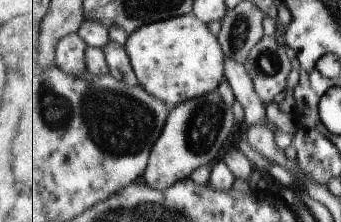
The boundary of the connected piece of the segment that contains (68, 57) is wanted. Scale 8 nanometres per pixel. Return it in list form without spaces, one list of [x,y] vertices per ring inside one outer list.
[[[80,33],[66,35],[58,43],[56,59],[58,67],[66,71],[66,75],[81,75],[86,71],[86,51],[89,45],[82,39]]]

